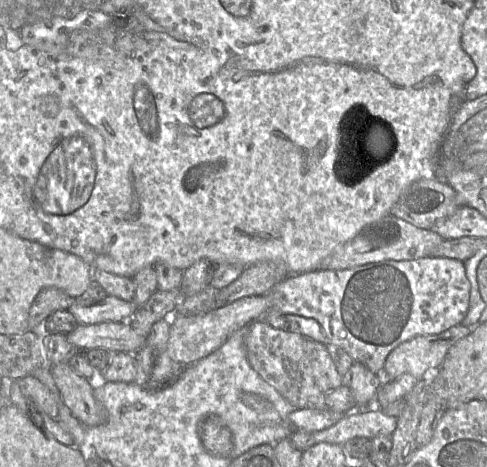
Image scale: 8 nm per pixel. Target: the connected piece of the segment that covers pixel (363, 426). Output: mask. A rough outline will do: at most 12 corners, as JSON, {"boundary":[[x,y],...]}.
{"boundary":[[376,405],[357,408],[323,430],[320,442],[391,436],[397,418]]}

